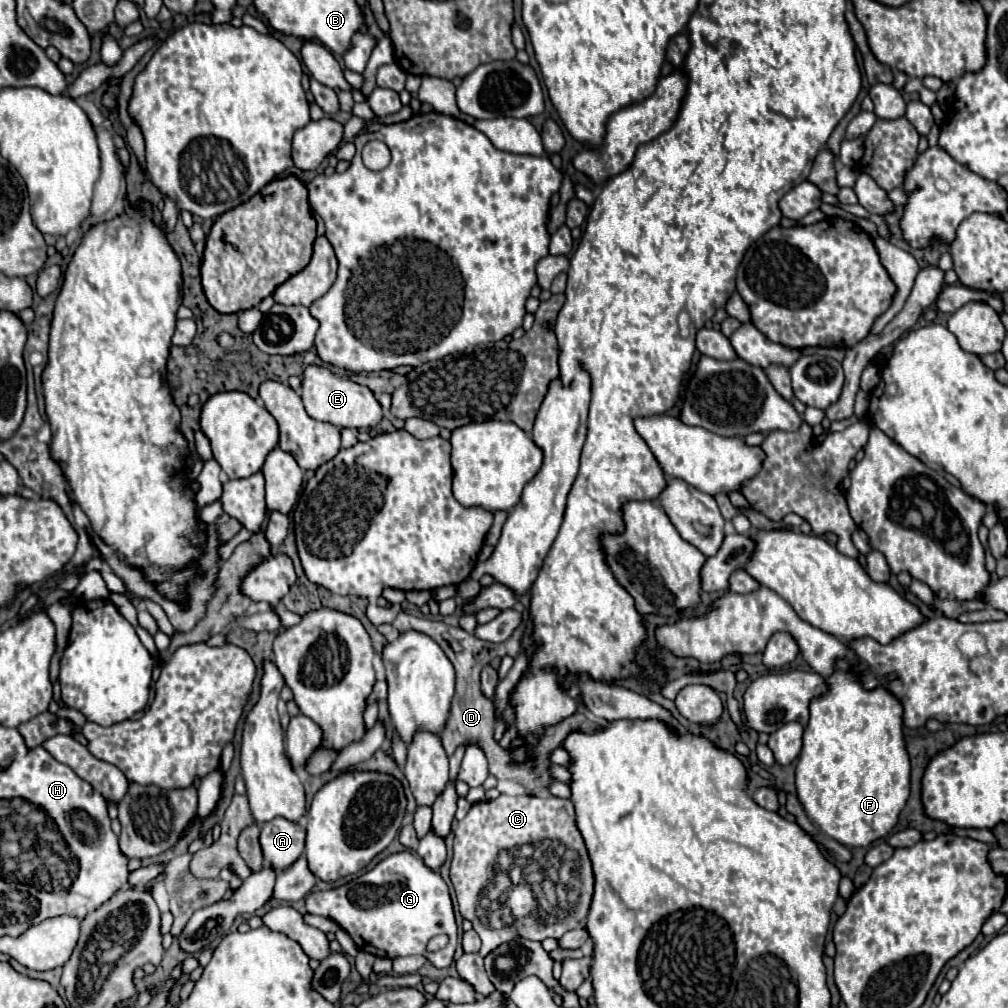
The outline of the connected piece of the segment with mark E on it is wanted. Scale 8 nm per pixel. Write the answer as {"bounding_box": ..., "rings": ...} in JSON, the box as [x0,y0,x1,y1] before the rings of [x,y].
{"bounding_box":[302,365,382,429],"rings":[[[308,365],[304,369],[302,379],[302,401],[308,411],[308,415],[316,421],[328,421],[336,427],[350,427],[350,429],[370,429],[380,423],[382,419],[382,407],[374,399],[372,391],[368,387],[356,385],[354,381],[346,377],[336,377],[330,369]]]}

